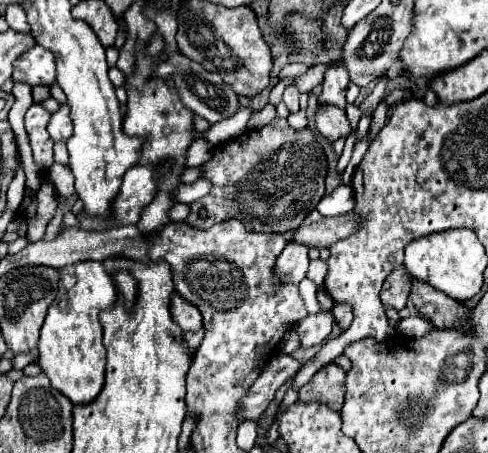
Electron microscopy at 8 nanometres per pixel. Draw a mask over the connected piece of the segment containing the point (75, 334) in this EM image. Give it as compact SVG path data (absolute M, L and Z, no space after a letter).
M99 261L65 265L59 269L59 273L65 285L65 297L47 311L41 327L37 363L49 377L51 385L69 397L71 403L89 403L101 391L105 377L105 347L101 343L103 331L99 323L99 311L109 309L115 303L117 291L103 263Z

